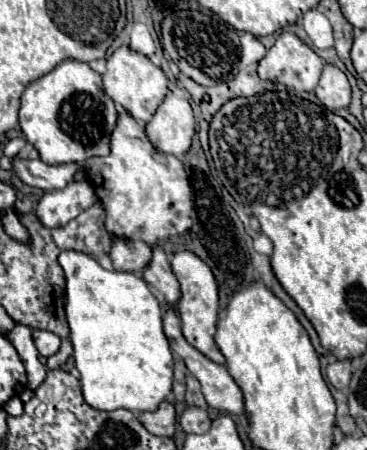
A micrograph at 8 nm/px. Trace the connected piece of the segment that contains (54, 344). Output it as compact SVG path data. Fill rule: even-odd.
M32 330L32 338L34 338L34 344L38 348L38 352L48 358L52 354L58 352L60 348L60 338L52 332L46 332L46 330Z

